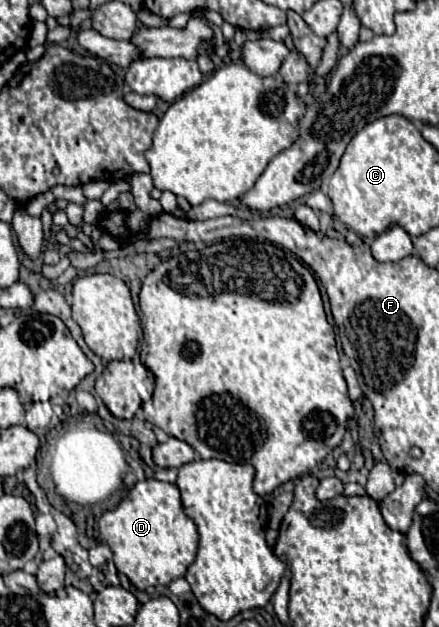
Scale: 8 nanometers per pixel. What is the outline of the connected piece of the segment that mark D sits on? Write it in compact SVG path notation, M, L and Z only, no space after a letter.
M158 479L138 481L114 511L106 511L100 517L98 531L112 549L118 571L142 591L184 577L198 549L198 531L182 509L180 489Z

